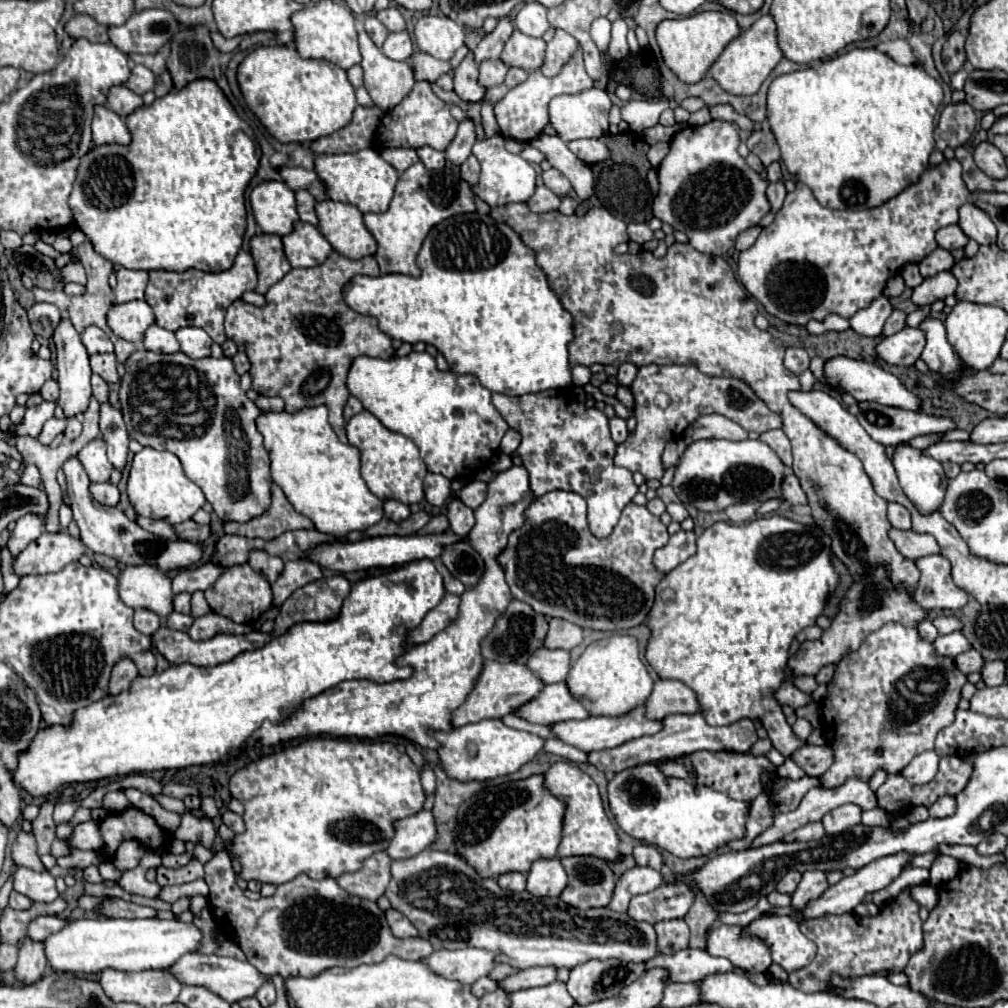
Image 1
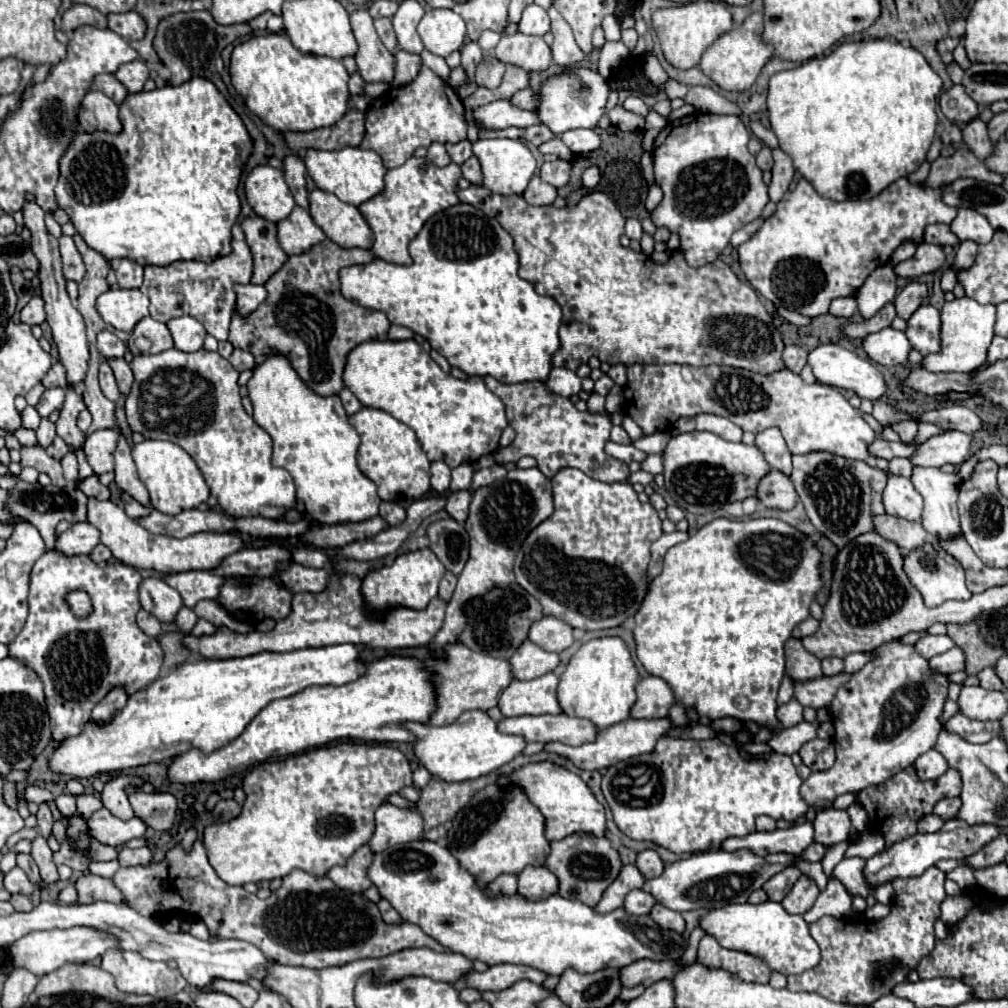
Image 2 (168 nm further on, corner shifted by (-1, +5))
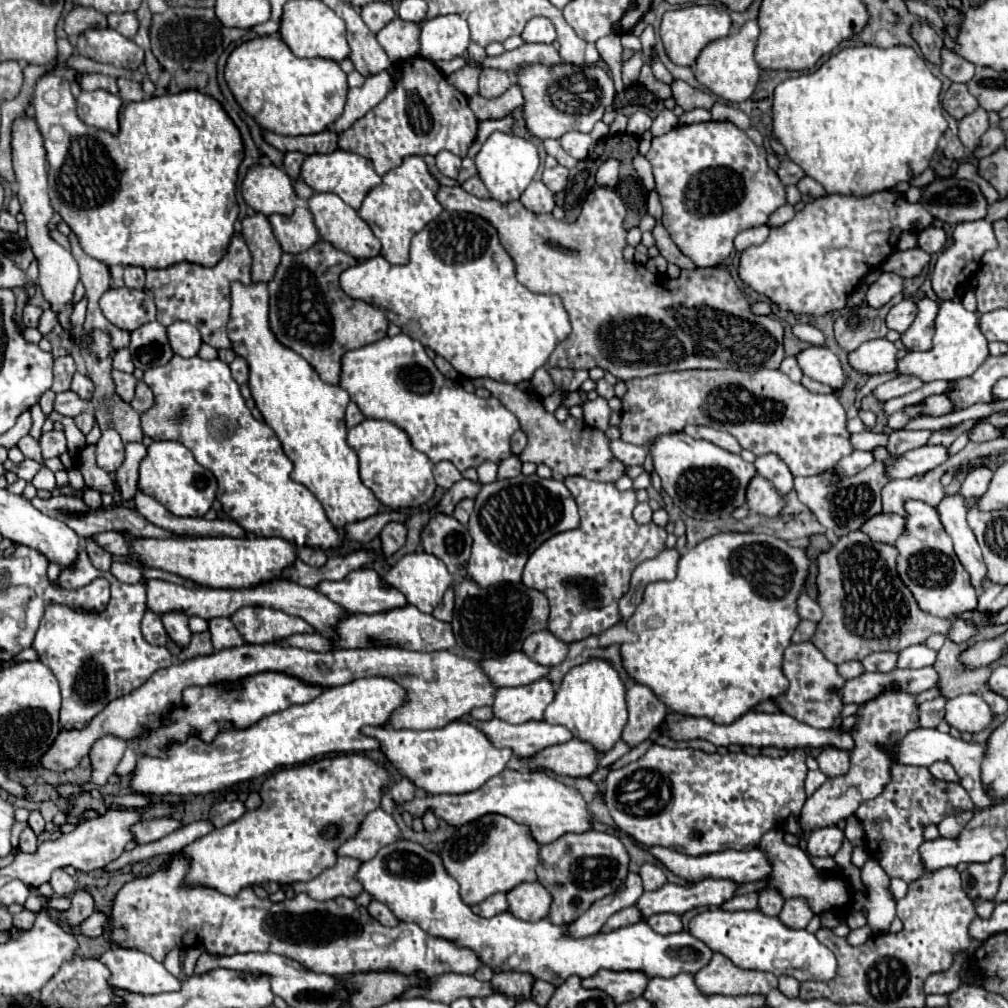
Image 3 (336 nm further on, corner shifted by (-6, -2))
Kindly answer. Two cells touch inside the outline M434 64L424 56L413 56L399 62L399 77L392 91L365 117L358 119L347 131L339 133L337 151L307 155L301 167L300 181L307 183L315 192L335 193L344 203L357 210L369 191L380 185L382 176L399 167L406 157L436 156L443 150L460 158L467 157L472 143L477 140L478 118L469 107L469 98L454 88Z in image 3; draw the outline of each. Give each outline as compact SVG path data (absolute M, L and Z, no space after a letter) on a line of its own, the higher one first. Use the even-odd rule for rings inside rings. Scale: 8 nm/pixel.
M413 56L399 62L399 77L397 82L394 82L392 91L365 117L358 119L347 131L339 133L338 148L369 159L376 174L380 176L396 169L410 156L436 156L439 151L446 150L460 158L467 157L472 143L477 140L478 118L469 107L469 98L454 88L434 64L424 59L424 56Z
M338 149L330 154L307 155L301 167L300 181L308 184L315 192L328 192L338 195L352 209L360 209L366 195L382 182L376 174L372 162L357 153Z

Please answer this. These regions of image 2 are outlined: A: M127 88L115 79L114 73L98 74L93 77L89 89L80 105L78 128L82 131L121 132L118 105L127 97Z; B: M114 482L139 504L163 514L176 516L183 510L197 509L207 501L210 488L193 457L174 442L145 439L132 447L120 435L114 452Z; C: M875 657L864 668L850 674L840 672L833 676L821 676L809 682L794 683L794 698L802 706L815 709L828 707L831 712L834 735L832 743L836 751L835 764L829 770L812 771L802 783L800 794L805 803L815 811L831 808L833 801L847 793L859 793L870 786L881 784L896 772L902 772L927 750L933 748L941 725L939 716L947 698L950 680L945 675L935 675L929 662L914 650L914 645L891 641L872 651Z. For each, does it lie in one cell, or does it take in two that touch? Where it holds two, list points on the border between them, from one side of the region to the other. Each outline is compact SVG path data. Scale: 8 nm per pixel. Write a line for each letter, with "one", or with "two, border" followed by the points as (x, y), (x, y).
A: two, border (92, 89), (102, 91), (118, 104)
B: two, border (132, 447), (131, 455), (137, 477), (149, 494), (152, 508)
C: two, border (852, 674), (850, 680), (834, 693), (828, 707)

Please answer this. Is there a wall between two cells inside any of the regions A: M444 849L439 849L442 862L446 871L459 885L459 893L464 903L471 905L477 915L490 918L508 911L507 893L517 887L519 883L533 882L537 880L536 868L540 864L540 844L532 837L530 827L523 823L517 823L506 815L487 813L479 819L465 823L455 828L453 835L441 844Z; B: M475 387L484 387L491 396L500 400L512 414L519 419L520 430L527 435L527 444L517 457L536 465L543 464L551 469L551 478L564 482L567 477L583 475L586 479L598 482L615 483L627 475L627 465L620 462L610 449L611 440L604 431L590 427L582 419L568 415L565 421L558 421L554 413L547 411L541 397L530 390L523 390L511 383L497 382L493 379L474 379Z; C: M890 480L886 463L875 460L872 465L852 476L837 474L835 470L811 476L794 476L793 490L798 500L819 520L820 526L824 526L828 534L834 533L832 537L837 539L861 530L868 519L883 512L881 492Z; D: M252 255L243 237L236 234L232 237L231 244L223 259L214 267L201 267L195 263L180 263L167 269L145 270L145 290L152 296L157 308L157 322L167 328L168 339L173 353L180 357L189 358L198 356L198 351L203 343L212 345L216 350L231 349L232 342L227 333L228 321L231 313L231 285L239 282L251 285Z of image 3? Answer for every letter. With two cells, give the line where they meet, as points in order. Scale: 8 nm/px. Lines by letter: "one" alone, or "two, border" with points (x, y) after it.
A: two, border (506, 894), (503, 891), (494, 892), (484, 900), (471, 906)
B: one
C: one
D: two, border (166, 327), (176, 320), (185, 320), (196, 328), (203, 342)

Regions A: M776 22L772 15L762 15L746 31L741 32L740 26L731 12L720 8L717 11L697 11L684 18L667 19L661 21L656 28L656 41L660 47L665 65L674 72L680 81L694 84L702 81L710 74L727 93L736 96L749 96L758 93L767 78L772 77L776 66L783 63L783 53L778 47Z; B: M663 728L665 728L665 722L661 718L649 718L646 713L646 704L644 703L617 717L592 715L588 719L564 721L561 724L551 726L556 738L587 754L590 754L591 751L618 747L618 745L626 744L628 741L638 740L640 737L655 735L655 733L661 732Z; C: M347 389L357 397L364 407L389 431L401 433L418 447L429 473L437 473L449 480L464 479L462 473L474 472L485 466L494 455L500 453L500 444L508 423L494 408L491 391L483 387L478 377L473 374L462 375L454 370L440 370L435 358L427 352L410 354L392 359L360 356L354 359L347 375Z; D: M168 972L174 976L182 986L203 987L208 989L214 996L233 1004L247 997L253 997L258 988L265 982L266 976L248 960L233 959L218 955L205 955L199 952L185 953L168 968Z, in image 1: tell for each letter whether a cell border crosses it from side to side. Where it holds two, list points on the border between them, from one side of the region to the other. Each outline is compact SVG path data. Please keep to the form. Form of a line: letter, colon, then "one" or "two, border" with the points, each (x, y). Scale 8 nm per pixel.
A: two, border (741, 34), (736, 36), (721, 51), (709, 67), (708, 73)
B: one
C: one
D: one

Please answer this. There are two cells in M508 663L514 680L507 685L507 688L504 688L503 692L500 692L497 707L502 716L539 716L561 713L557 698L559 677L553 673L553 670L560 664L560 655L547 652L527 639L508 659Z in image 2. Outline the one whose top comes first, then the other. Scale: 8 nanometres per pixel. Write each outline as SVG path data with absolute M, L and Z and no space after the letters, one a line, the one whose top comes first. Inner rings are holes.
M527 639L508 659L508 663L513 679L534 680L543 674L553 672L560 664L560 655L547 652Z
M553 672L534 680L514 679L500 692L498 710L504 717L559 714L561 708L557 698L558 682L559 677Z

